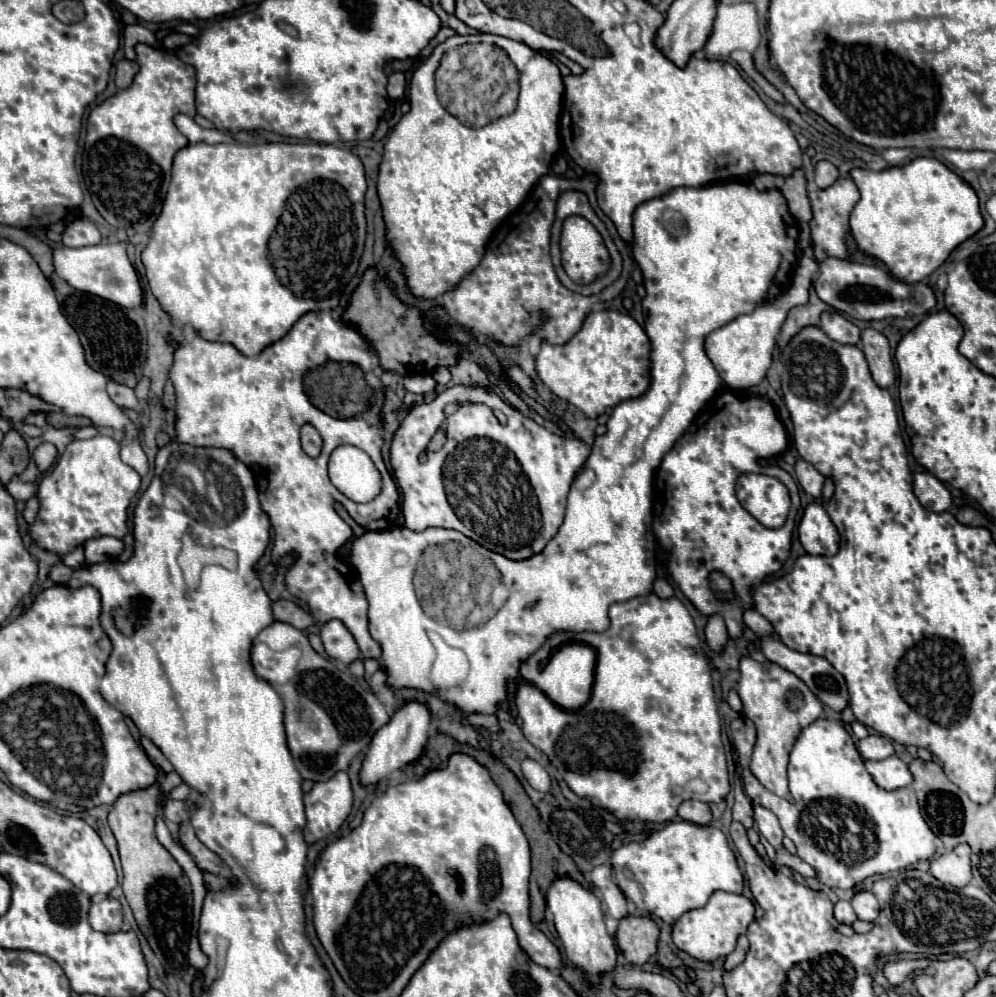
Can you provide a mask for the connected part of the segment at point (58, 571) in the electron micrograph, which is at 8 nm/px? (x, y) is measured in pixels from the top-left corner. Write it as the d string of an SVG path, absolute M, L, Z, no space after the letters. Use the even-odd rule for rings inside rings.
M57 562L55 566L51 566L51 570L49 570L49 578L55 582L55 584L67 584L69 582L69 578L71 578L71 574L73 574L73 568L69 568L69 566L65 566L63 562Z

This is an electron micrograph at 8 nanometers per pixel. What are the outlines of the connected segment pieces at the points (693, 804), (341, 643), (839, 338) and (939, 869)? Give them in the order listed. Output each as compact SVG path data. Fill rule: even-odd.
M685 800L679 806L677 814L679 814L679 818L699 825L707 825L712 819L709 806L705 802L699 802L699 800Z
M331 620L321 628L321 640L325 646L325 654L331 660L351 664L359 658L359 648L353 634L339 620Z
M825 312L821 316L821 330L833 338L835 342L841 342L841 344L859 344L861 340L861 332L855 324L851 324L849 320L845 320L841 314L829 314Z
M959 844L955 850L931 860L931 874L945 886L961 888L971 880L971 848Z

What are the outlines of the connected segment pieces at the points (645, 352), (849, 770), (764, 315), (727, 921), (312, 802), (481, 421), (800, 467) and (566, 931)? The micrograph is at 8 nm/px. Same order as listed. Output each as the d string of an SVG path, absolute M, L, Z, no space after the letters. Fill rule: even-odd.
M614 309L589 312L579 332L563 346L540 341L535 358L537 378L553 394L597 418L623 400L637 398L649 388L649 338L629 313Z
M739 716L737 720L731 722L731 738L739 756L739 764L743 768L745 792L749 794L753 804L761 804L769 808L779 818L785 836L791 838L797 848L797 856L803 862L811 864L819 872L819 880L827 884L829 888L852 889L873 874L897 872L911 864L917 864L919 860L927 860L935 854L935 834L931 832L931 828L919 814L919 804L913 790L899 788L899 790L887 792L879 788L869 776L869 772L865 770L863 758L859 756L853 744L853 738L843 728L841 722L817 718L813 724L805 726L799 732L789 752L789 766L787 766L789 798L779 798L777 794L763 788L761 782L749 770L753 746L757 740L755 724L749 718Z
M799 256L797 268L795 268L793 286L789 290L785 290L777 298L777 302L767 302L767 304L757 306L757 310L753 310L751 314L743 314L743 316L735 318L733 322L729 322L729 324L713 330L705 338L705 354L715 364L717 372L721 374L721 378L725 380L725 384L729 388L743 390L743 388L759 384L765 378L765 372L771 366L771 356L773 356L775 338L779 334L779 328L781 328L781 324L783 324L789 308L805 304L809 300L811 276L815 272L817 272L815 260L811 260L807 256Z
M713 892L703 908L689 910L677 920L677 924L673 926L673 944L679 950L695 956L697 960L713 962L733 952L737 938L747 930L753 918L755 918L755 908L745 896L729 892Z
M337 772L331 780L317 782L313 790L305 794L305 842L315 844L317 840L337 832L349 816L351 806L353 792L349 786L347 772Z
M453 386L437 395L431 404L413 408L405 416L393 438L391 466L403 494L401 510L405 526L409 530L413 528L415 532L421 532L425 528L451 528L475 540L483 548L507 556L509 560L527 560L529 556L539 554L545 544L557 534L563 522L569 486L589 458L589 450L591 448L585 442L575 438L561 438L533 420L531 428L529 424L525 426L525 416L519 410L511 408L503 398L487 392L481 386ZM455 400L461 400L465 404L447 418L444 408ZM493 408L501 410L507 416L505 426L497 422L491 412ZM441 428L447 434L447 442L441 450L427 452L425 448Z
M797 460L797 464L795 464L795 474L797 474L797 480L799 480L801 488L805 490L805 494L809 494L809 496L813 496L813 498L819 498L819 496L821 496L823 480L825 480L825 476L823 476L821 472L817 472L809 462Z
M569 876L555 878L547 890L547 906L553 912L555 928L563 942L563 950L569 962L579 966L579 970L593 980L599 980L601 974L613 970L617 962L615 942L607 934L603 912L601 912L601 900L591 888L585 888L583 884L579 884Z

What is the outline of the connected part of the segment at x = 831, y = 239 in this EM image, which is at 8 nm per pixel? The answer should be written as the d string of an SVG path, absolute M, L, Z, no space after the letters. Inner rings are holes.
M839 178L833 186L825 190L815 190L809 194L811 208L813 208L813 220L809 222L811 226L811 244L815 258L821 262L829 256L835 258L847 258L847 246L845 246L845 234L849 232L849 222L847 216L851 214L853 206L859 200L859 190L851 178Z

